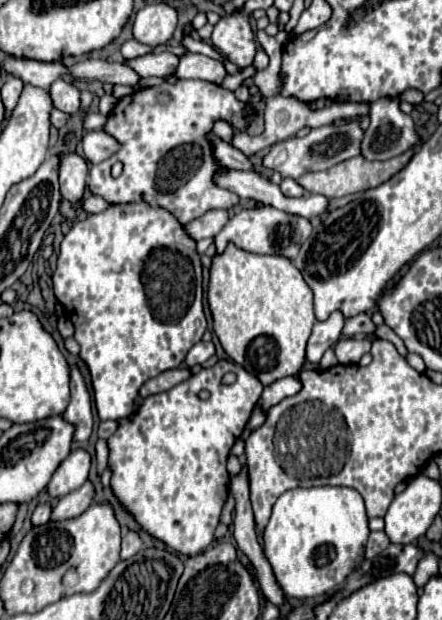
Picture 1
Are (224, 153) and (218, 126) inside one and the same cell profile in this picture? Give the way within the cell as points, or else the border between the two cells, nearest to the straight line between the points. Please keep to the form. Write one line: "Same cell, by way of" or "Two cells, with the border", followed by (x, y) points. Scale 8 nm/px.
Two cells, with the border (212, 133), (217, 135), (217, 137), (223, 139), (223, 141), (232, 144)

